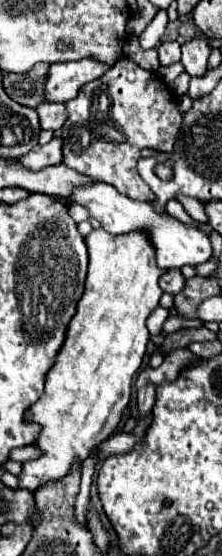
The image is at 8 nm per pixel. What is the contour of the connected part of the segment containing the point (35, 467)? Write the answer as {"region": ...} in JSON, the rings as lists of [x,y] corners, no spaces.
{"region":[[[94,229],[86,237],[90,265],[86,275],[86,289],[78,301],[76,315],[72,323],[68,323],[68,331],[64,335],[64,343],[60,353],[56,355],[52,369],[46,375],[46,389],[40,399],[26,411],[26,423],[40,425],[40,435],[36,437],[36,447],[40,449],[40,457],[28,463],[22,463],[22,473],[18,475],[18,489],[28,489],[34,493],[48,481],[58,481],[72,469],[74,463],[84,461],[90,451],[100,445],[104,439],[112,435],[112,431],[122,421],[122,415],[130,401],[130,387],[136,371],[142,365],[142,357],[148,345],[148,329],[146,319],[158,307],[162,297],[162,289],[158,279],[164,275],[156,265],[156,253],[142,231],[112,235],[102,229]]]}

